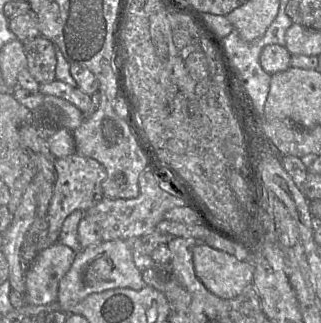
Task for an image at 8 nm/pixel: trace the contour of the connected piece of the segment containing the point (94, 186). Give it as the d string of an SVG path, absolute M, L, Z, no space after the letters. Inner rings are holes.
M77 152L55 160L56 181L48 209L50 244L59 240L62 225L75 210L86 211L103 199L102 183L107 177L105 167L97 160Z

